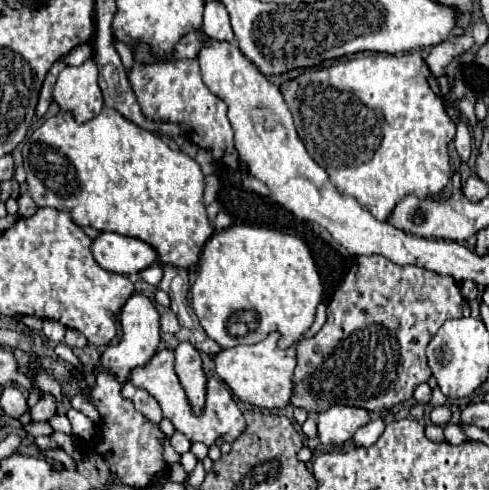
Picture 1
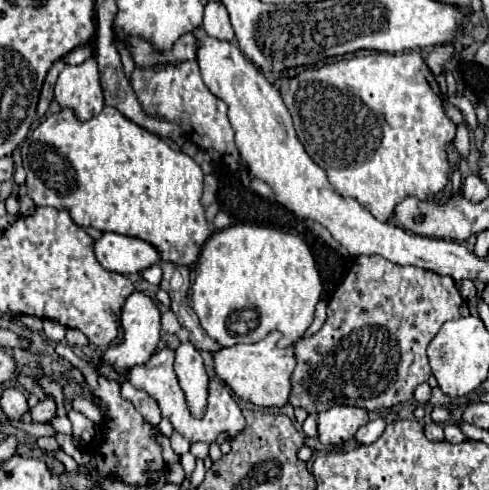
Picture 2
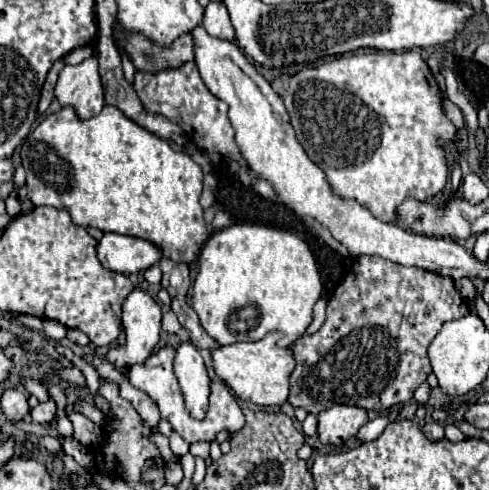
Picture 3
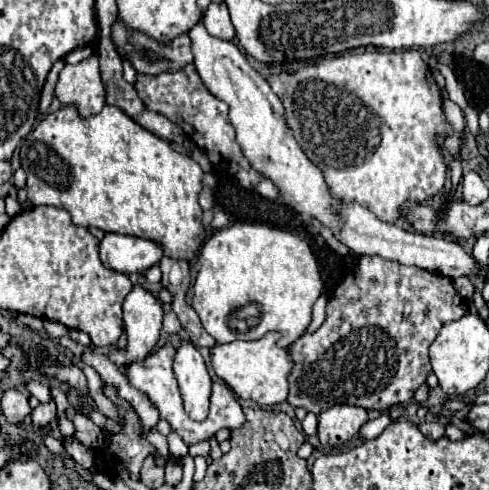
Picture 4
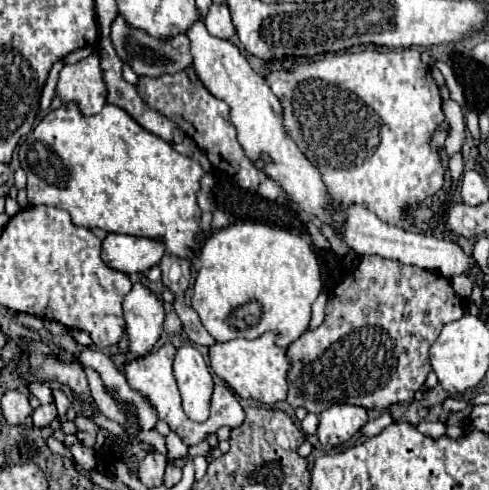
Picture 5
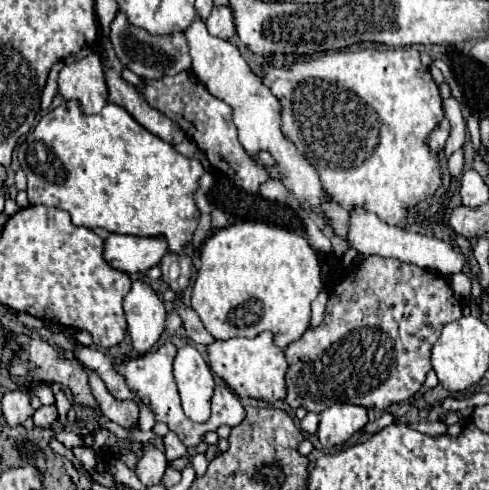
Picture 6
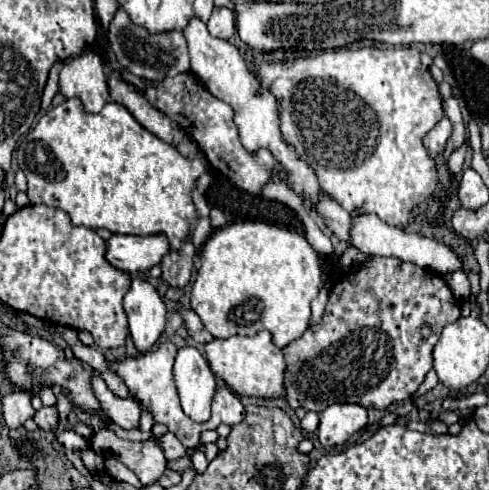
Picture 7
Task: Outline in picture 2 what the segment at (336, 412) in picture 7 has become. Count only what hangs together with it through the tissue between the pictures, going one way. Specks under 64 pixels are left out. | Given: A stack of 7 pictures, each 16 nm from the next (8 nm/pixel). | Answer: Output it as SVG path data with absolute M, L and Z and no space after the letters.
M332 406L326 412L318 414L318 438L326 444L344 444L350 440L356 430L368 424L368 412L364 408L354 406Z

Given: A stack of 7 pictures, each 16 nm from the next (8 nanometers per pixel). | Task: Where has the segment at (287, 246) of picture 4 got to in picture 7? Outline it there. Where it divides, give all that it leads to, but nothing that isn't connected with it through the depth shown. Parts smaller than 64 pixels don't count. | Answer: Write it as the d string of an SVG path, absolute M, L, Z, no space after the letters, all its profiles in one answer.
M236 222L206 240L192 286L192 310L214 338L270 330L274 344L284 348L310 326L310 302L322 288L320 274L318 254L304 236L264 222Z

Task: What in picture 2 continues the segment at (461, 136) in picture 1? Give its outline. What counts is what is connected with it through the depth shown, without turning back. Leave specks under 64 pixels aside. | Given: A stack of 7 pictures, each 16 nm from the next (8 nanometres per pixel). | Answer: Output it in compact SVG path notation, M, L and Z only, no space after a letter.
M464 122L458 126L456 138L454 138L454 146L456 146L456 150L458 150L458 154L462 158L468 158L468 154L470 154L470 132L468 132Z

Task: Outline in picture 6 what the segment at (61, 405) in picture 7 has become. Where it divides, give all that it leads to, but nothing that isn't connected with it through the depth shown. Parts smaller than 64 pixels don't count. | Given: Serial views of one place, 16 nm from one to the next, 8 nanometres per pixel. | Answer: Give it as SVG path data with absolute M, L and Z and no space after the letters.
M54 392L54 398L56 398L56 408L58 408L58 414L60 414L60 422L66 422L66 412L70 410L70 400L66 398L64 392Z

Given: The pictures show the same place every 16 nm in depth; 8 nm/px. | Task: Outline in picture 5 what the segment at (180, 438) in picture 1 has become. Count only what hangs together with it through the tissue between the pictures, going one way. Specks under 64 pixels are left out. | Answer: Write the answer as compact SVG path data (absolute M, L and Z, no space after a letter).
M170 432L166 436L168 442L168 458L176 460L176 458L184 458L188 454L188 446L180 440L180 436L176 436L176 432Z

